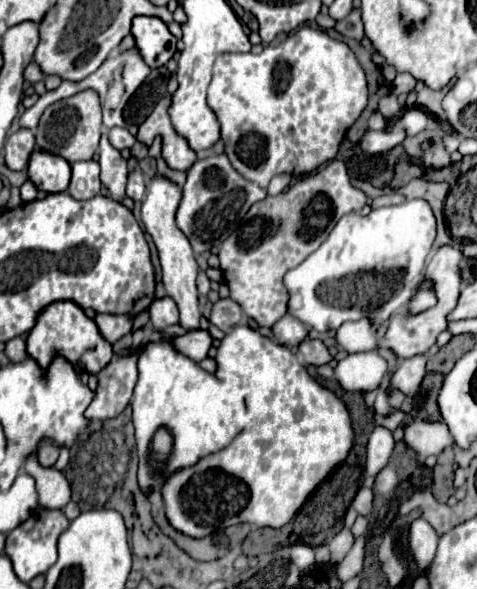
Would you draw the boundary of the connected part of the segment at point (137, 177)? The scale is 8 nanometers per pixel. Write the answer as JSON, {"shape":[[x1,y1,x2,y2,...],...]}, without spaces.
{"shape":[[138,168,129,172,127,187,125,194,133,200,133,202,141,202,145,198,146,184,141,172]]}

